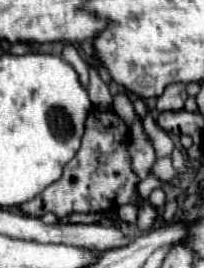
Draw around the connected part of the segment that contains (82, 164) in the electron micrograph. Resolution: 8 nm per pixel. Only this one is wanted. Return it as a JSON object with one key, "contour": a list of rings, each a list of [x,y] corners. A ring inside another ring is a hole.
{"contour":[[[92,107],[86,119],[86,133],[82,137],[82,147],[72,161],[64,167],[64,175],[48,185],[34,199],[18,205],[22,213],[32,217],[42,217],[44,213],[54,213],[58,219],[72,213],[106,213],[118,209],[124,203],[138,205],[138,229],[148,231],[158,219],[158,209],[138,195],[138,175],[132,171],[128,155],[128,125],[114,111],[100,111]]]}

